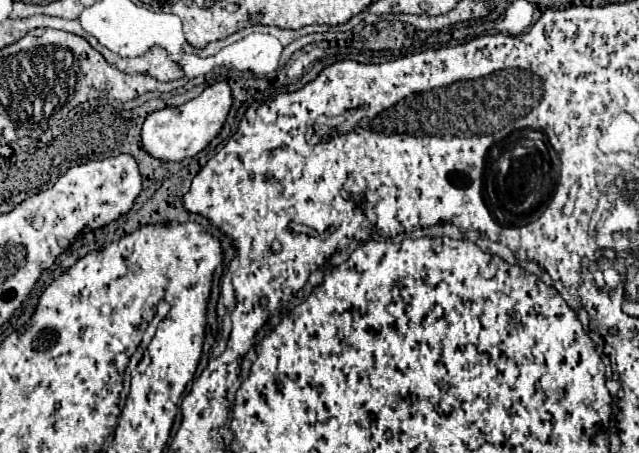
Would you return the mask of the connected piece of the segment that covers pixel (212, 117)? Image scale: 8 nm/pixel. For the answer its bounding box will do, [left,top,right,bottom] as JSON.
[142,82,234,162]

